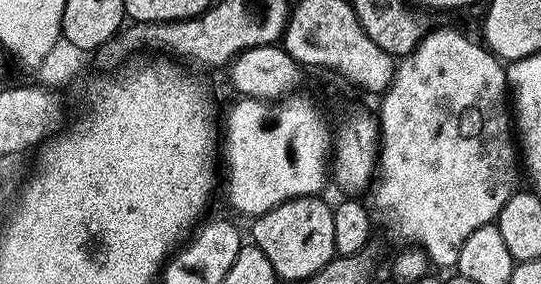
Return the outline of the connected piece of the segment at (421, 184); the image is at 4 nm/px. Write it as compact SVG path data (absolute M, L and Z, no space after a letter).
M435 30L424 35L416 50L406 55L398 63L395 71L395 79L387 87L382 95L383 107L377 113L379 124L379 156L377 159L377 173L370 187L370 205L374 213L379 213L381 221L387 225L387 230L396 238L399 244L410 244L412 247L423 250L427 257L431 259L436 267L454 267L459 260L461 244L465 244L467 237L477 228L490 226L498 219L501 208L511 199L511 195L516 193L515 186L521 182L521 162L517 157L517 142L513 137L513 118L509 113L509 87L507 84L507 71L504 63L496 58L486 45L474 42L471 38L466 38L459 30Z

